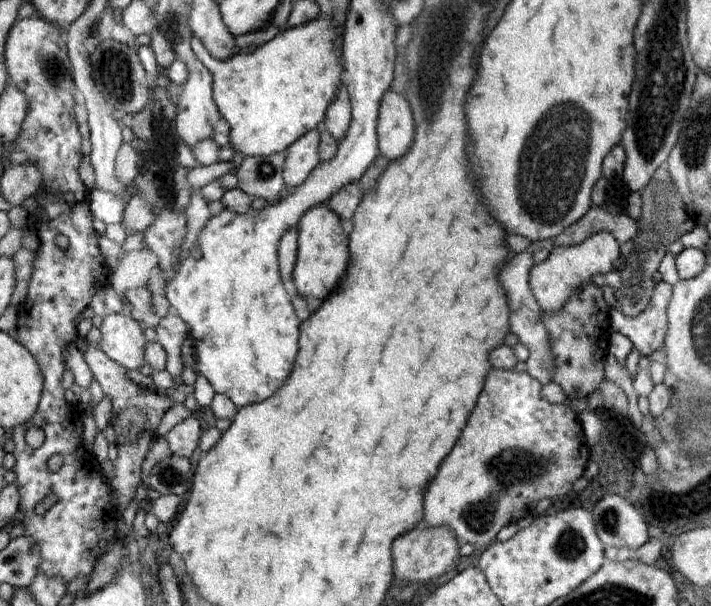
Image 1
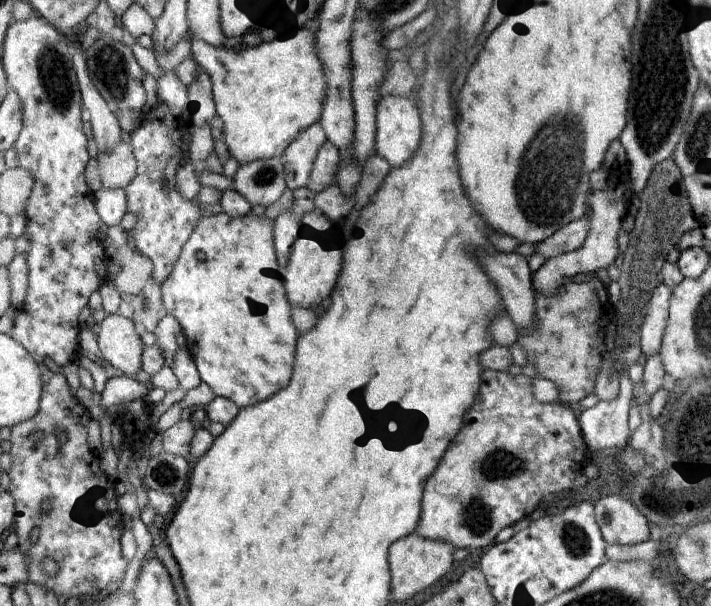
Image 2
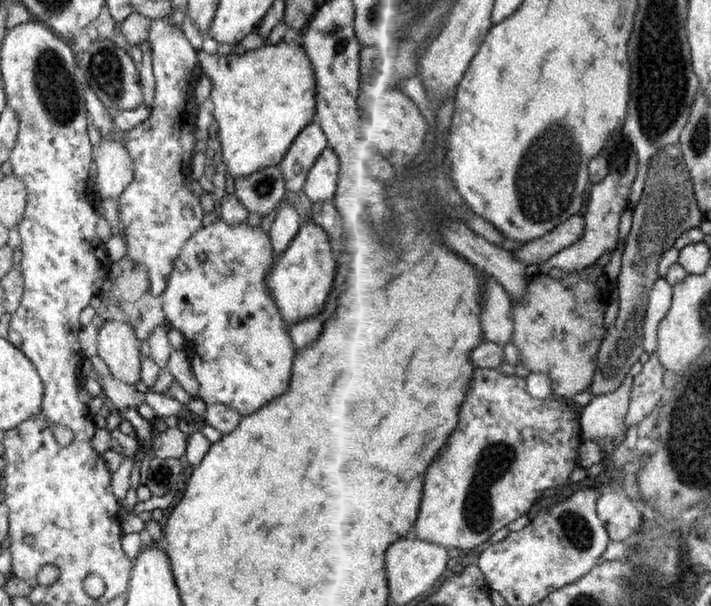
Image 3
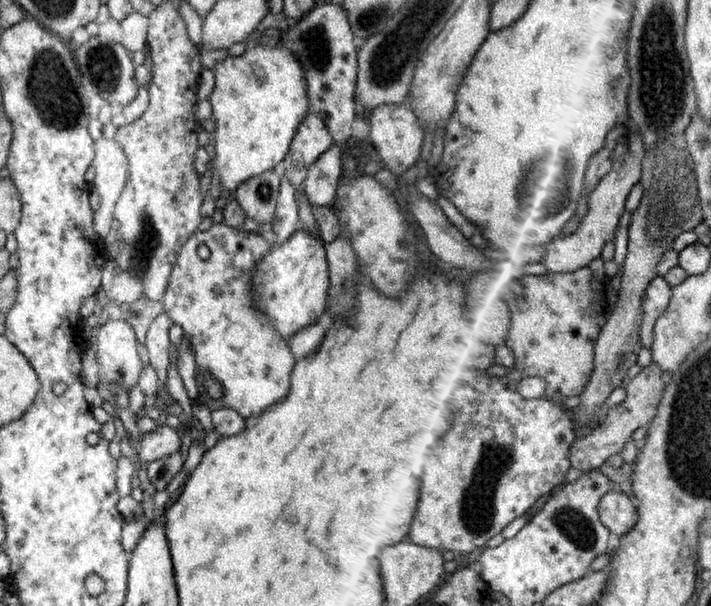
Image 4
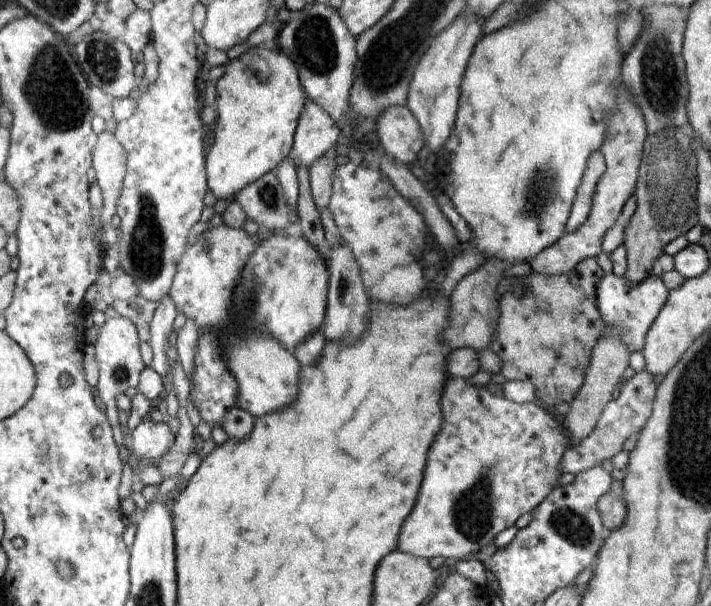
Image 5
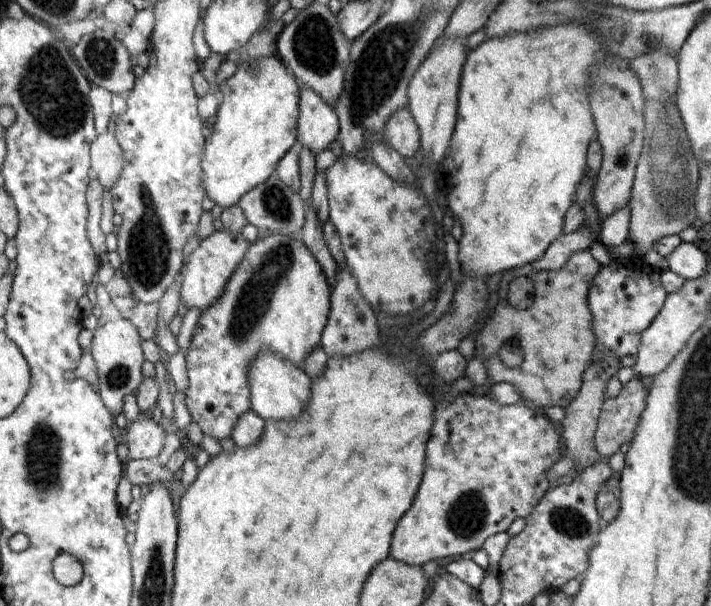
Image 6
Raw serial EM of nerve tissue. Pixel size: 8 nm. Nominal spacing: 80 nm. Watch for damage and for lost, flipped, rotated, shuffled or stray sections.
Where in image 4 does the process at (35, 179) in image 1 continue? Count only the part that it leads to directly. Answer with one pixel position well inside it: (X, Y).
(4, 201)

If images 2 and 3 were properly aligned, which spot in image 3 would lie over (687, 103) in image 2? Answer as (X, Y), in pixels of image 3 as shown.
(688, 98)

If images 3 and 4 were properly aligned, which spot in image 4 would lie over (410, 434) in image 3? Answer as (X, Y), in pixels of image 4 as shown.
(410, 444)

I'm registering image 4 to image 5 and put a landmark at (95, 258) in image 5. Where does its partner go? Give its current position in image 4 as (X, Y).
(93, 262)

